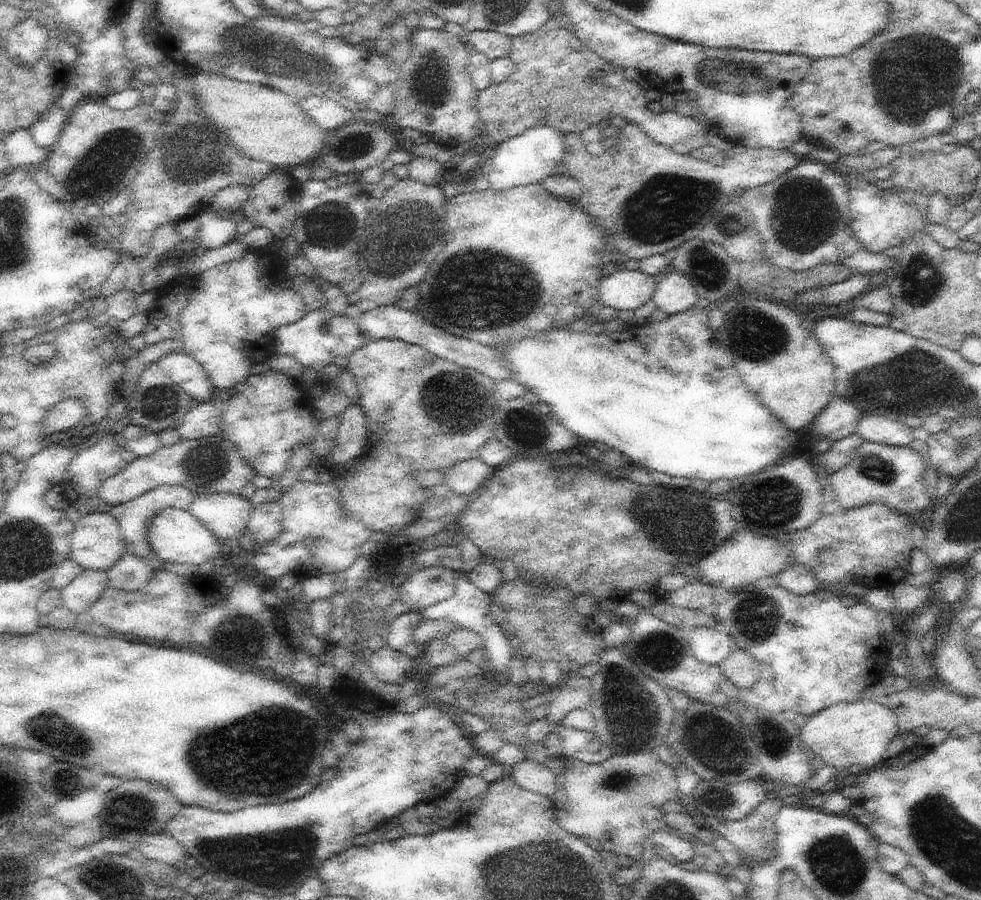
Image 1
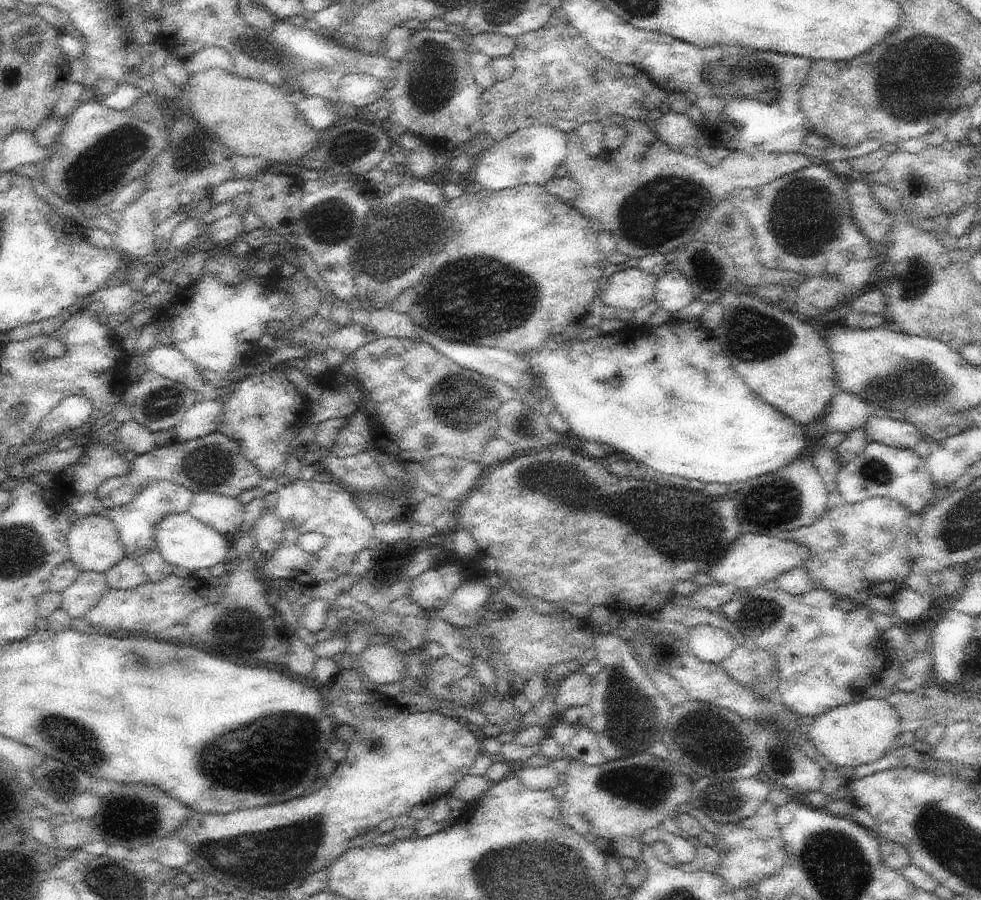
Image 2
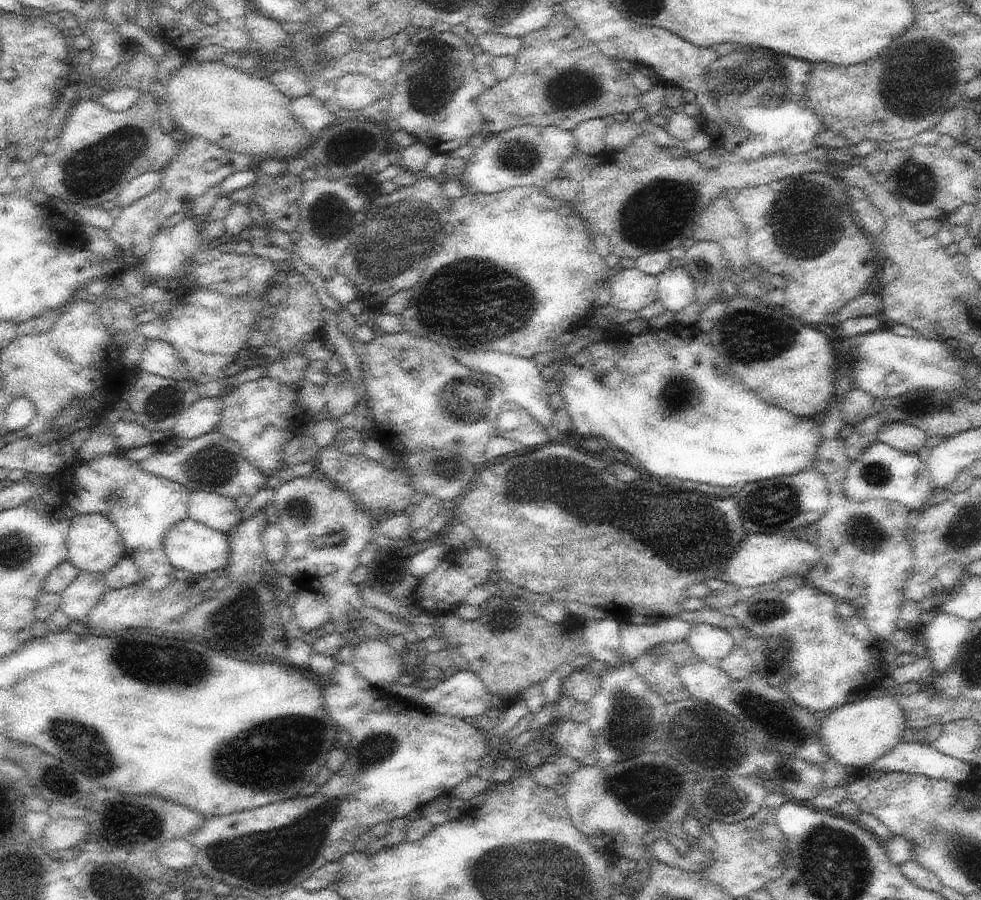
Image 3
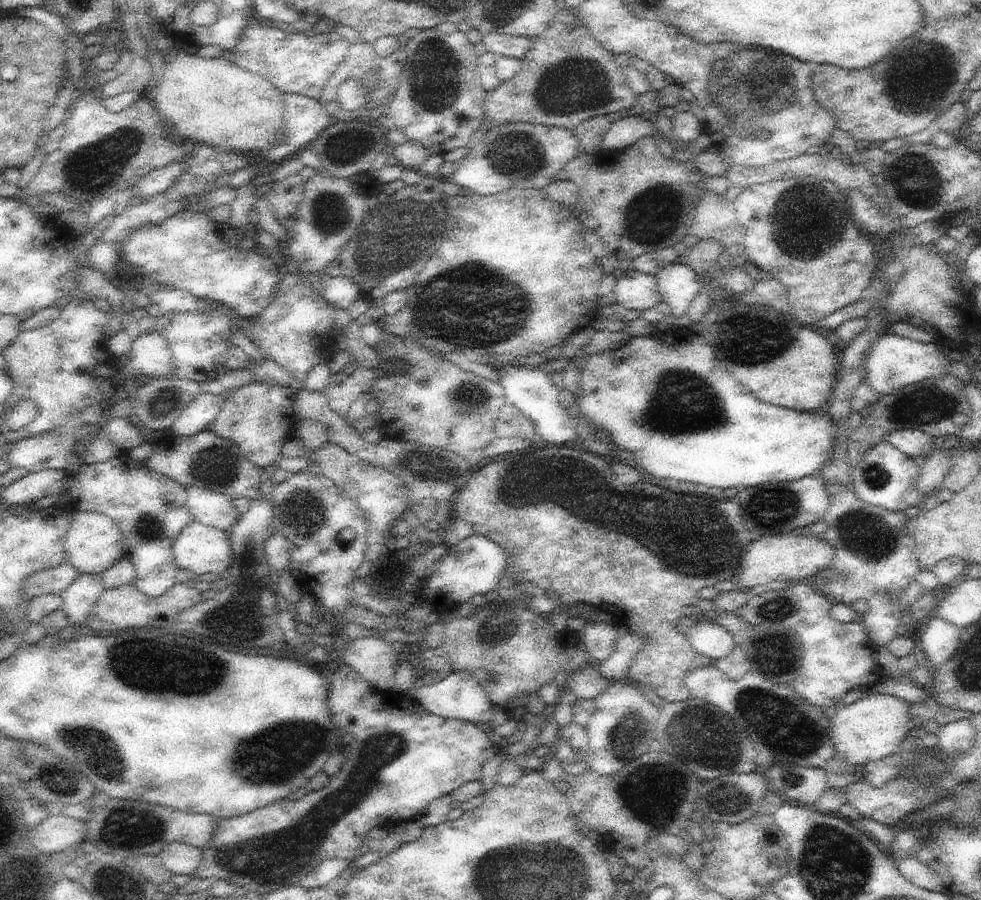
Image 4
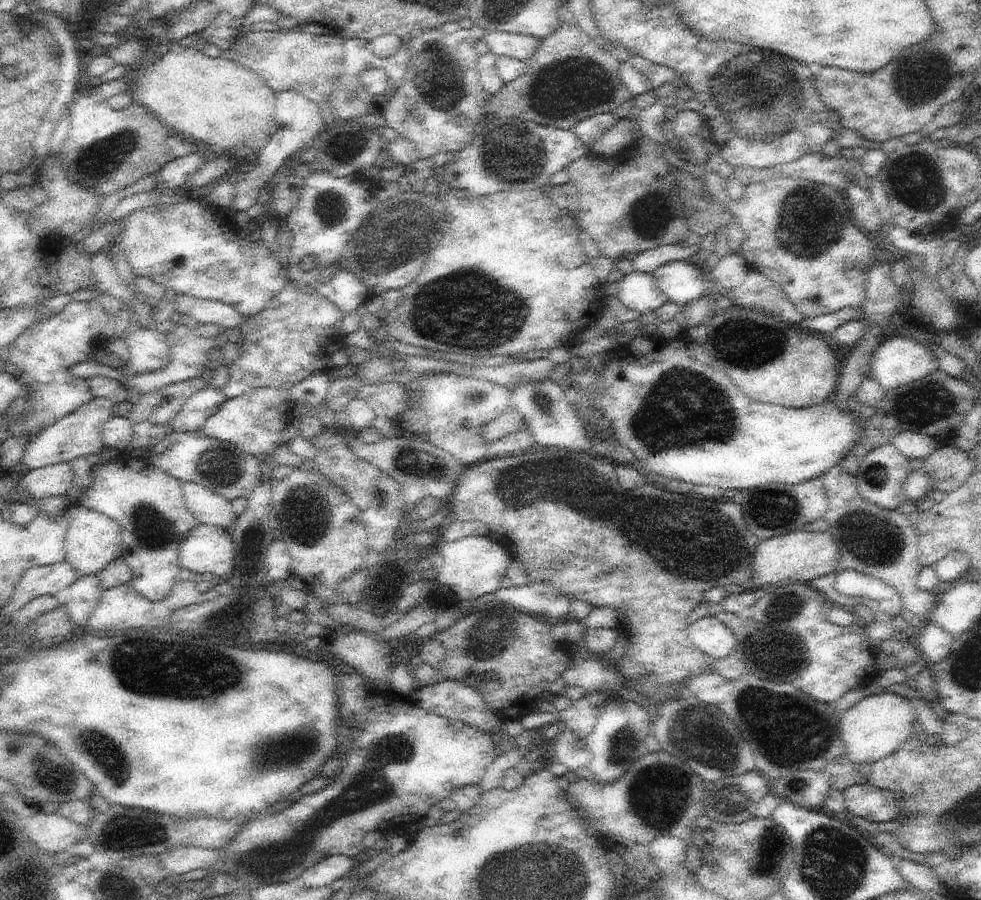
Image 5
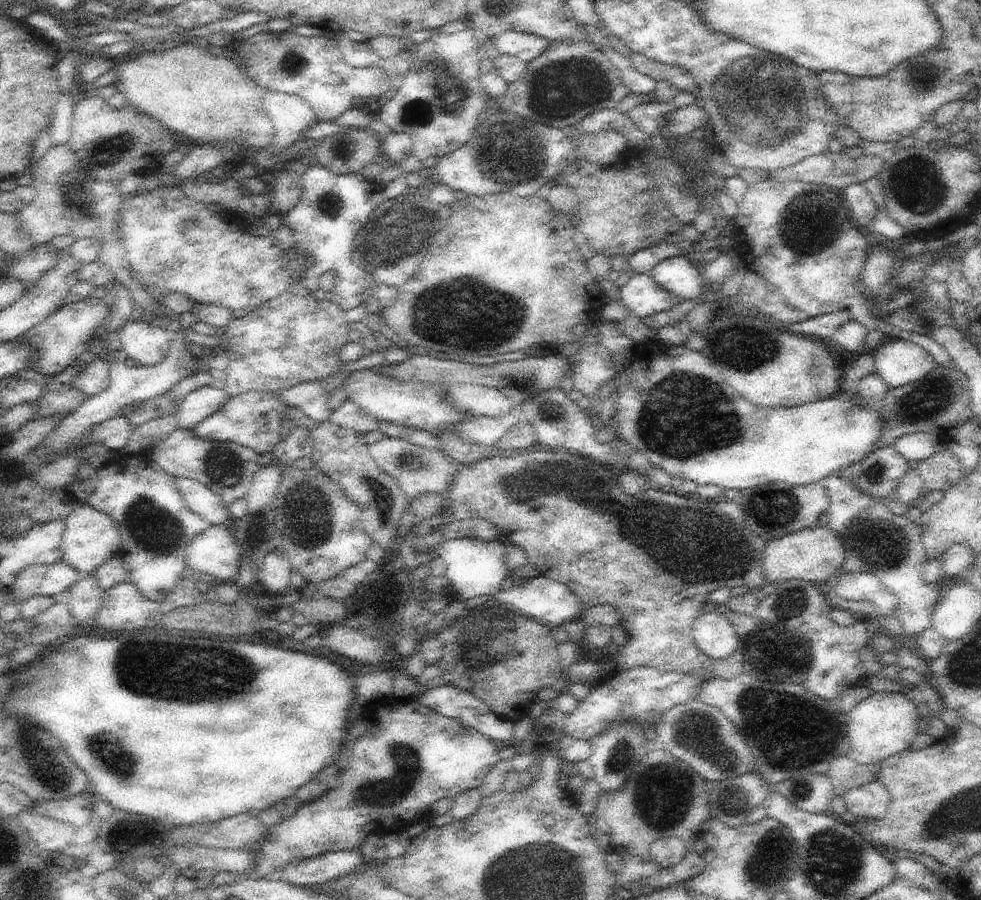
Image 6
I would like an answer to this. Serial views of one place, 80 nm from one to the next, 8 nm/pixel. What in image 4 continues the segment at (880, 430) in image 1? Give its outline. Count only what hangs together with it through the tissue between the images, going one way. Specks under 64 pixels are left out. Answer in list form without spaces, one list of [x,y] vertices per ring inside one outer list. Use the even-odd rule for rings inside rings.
[[[894,430],[886,436],[886,441],[897,447],[900,452],[912,458],[928,458],[934,452],[932,437],[920,430]]]

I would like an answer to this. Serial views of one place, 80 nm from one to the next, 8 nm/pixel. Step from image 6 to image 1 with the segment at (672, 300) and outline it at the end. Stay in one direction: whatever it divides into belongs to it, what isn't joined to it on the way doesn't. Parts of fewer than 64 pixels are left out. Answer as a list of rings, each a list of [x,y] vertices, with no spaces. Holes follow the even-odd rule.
[[[616,270],[600,284],[597,300],[616,311],[632,310],[653,299],[659,279],[638,270]]]

